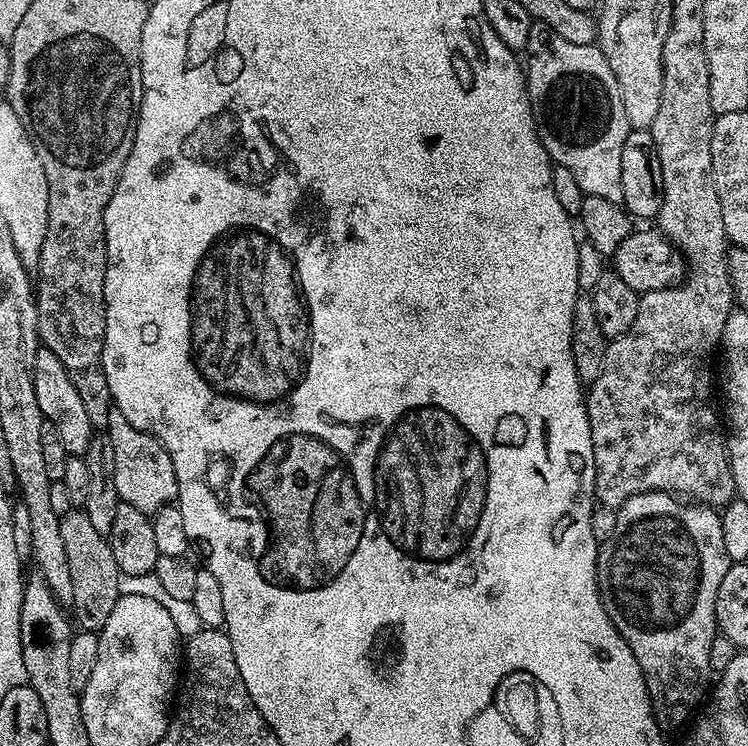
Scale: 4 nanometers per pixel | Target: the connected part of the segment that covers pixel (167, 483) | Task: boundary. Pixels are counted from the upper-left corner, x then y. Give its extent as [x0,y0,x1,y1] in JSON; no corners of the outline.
[106,411,178,514]

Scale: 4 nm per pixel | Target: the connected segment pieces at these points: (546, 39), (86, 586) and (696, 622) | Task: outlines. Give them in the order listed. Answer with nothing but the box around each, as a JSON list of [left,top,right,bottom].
[[526,23,630,205],[60,510,122,633],[596,492,730,729]]

